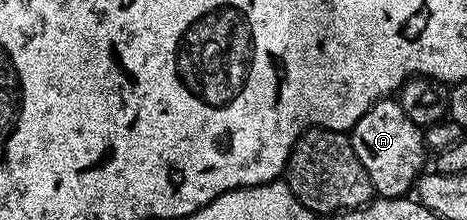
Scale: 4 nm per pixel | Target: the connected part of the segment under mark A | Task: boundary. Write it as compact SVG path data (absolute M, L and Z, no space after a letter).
M386 99L371 106L353 125L349 138L378 198L406 196L426 168L427 146L422 126L407 119L400 100Z

